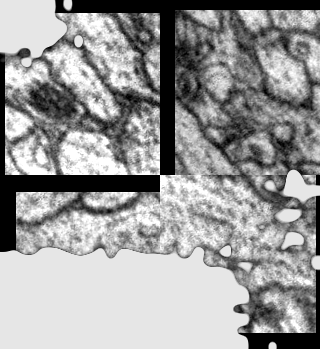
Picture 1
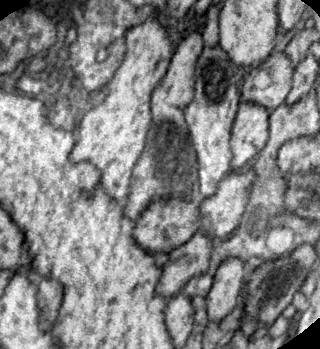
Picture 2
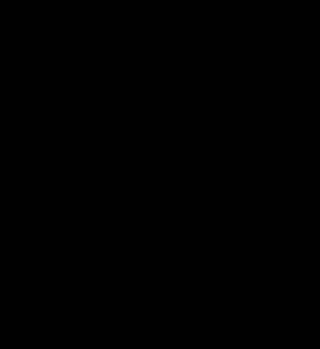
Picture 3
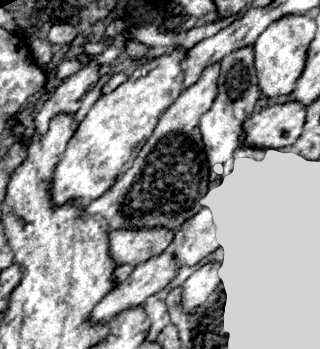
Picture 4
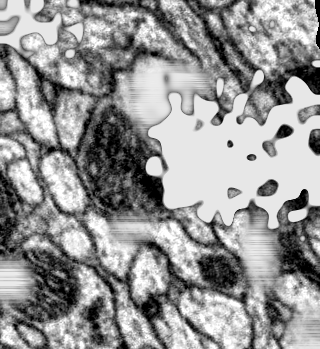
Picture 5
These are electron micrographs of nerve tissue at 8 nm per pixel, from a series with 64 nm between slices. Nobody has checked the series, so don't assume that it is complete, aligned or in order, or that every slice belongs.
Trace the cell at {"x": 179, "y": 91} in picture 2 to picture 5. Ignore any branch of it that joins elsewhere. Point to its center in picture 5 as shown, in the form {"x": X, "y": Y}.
{"x": 127, "y": 174}

